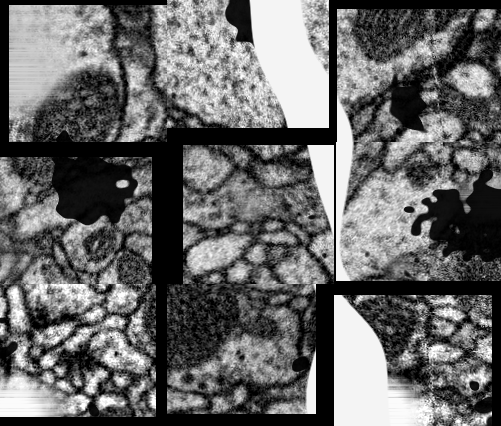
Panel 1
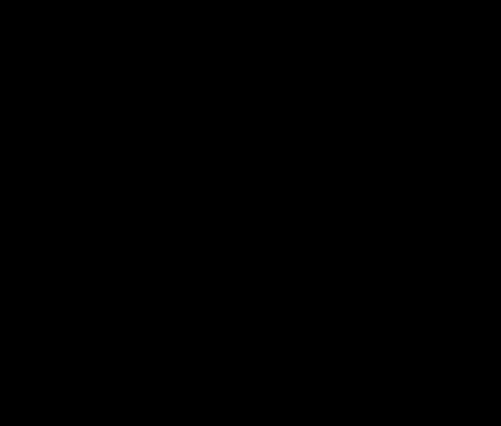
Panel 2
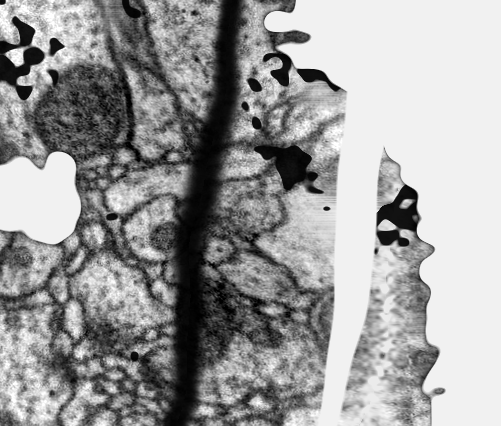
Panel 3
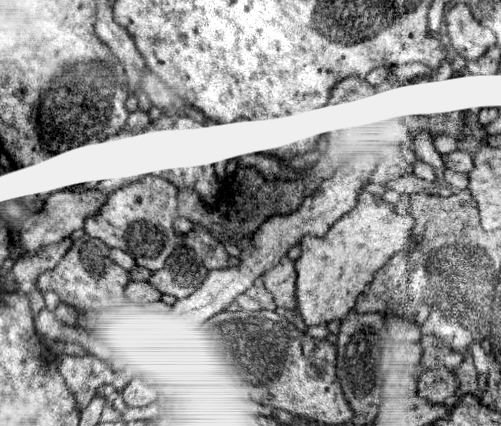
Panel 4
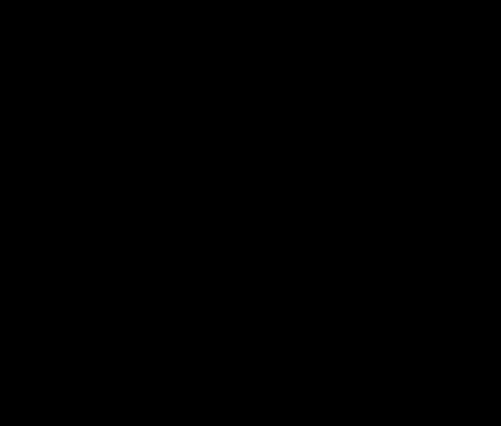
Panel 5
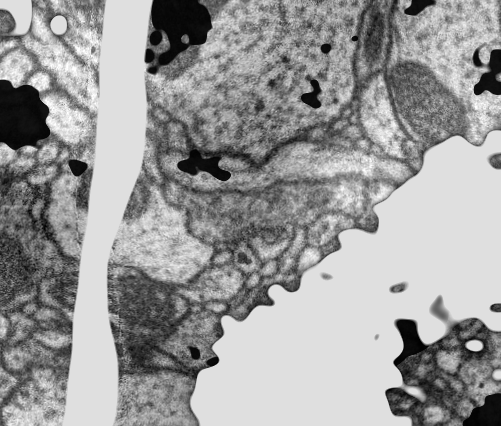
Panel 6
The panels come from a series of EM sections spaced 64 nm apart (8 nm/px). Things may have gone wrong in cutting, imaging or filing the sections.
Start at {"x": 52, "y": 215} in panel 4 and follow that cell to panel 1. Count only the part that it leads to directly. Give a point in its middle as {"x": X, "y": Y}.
{"x": 207, "y": 171}

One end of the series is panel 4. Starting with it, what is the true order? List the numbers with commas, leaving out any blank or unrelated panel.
4, 1, 3, 6

